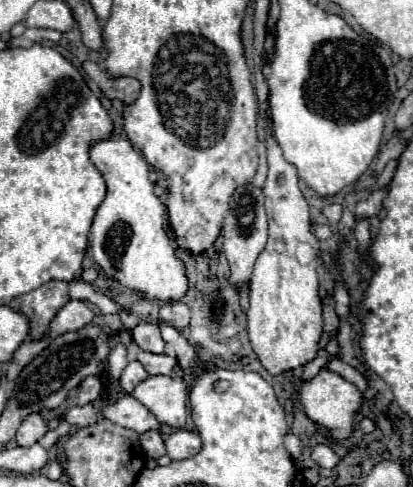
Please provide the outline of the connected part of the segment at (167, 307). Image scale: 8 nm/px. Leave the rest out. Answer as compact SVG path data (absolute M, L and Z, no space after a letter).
M162 302L160 304L160 318L182 330L190 322L190 308L182 302Z

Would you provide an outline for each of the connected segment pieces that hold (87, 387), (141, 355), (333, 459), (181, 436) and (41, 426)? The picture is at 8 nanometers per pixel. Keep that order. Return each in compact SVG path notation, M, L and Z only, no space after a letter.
M90 376L80 384L80 394L78 394L78 404L88 404L100 398L102 392L102 382L98 376Z
M140 350L136 358L144 364L144 368L148 370L148 374L170 376L172 370L174 370L174 366L176 366L176 358L168 356L168 354L152 354L152 352Z
M318 444L314 450L312 450L312 458L318 466L322 468L332 469L338 464L339 458L335 452L324 444Z
M176 430L166 438L166 450L172 460L192 458L200 450L200 436L192 430Z
M30 414L24 422L22 422L22 426L18 428L18 432L16 432L16 444L18 446L32 446L32 444L36 444L42 436L46 434L46 424L44 424L44 420L42 420L42 416L40 414Z

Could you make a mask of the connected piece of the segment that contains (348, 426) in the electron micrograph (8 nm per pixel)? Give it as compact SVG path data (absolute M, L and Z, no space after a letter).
M324 368L312 380L308 380L300 386L300 402L302 402L308 418L314 420L316 424L324 426L326 430L330 430L330 436L334 440L346 440L354 430L356 414L360 412L360 406L362 406L362 394L358 392L358 388L352 382L348 382L342 376Z

